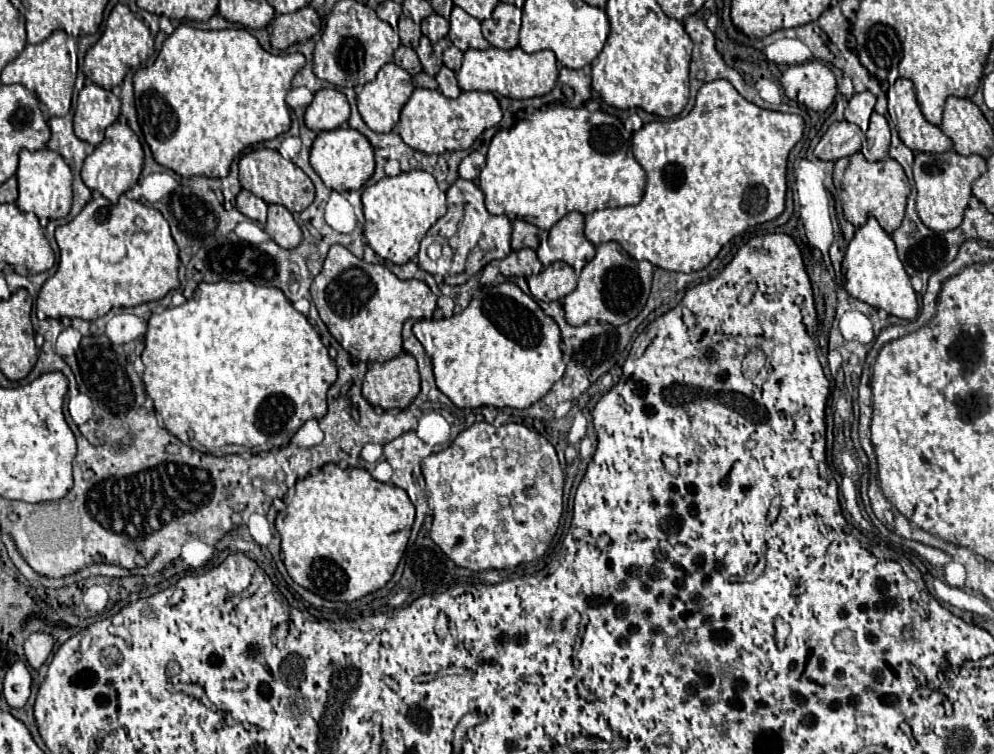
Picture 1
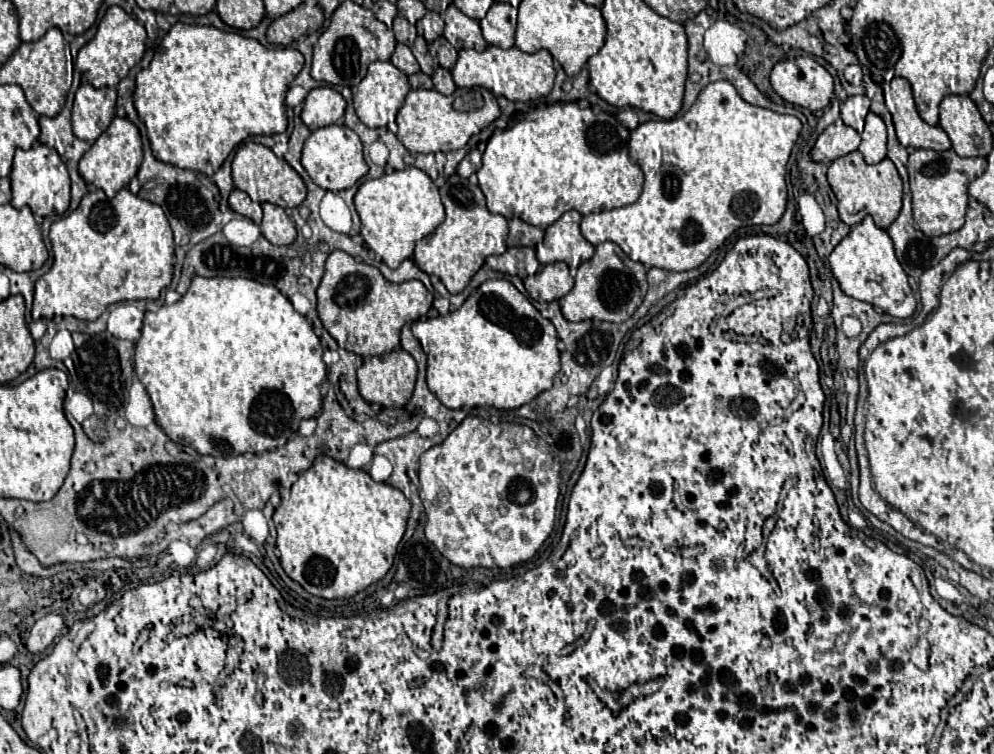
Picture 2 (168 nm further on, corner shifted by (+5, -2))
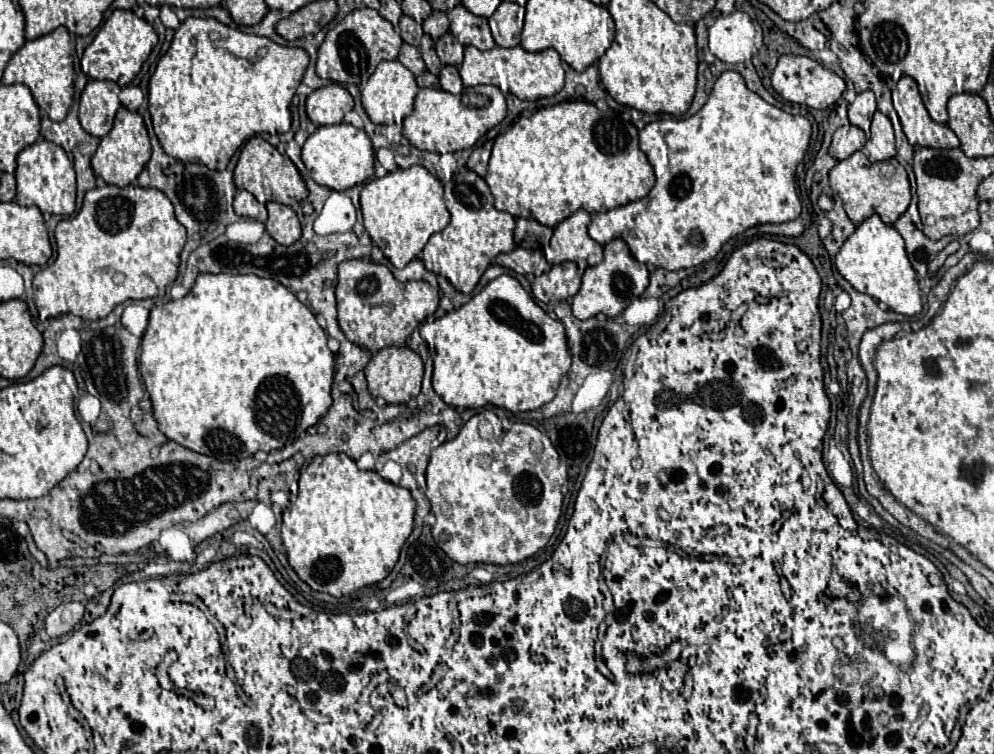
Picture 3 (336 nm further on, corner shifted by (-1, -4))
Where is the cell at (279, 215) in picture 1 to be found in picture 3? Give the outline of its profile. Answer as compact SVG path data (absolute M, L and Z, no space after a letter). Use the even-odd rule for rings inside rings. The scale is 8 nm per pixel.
M268 203L268 221L266 231L272 239L276 239L280 245L292 245L300 239L300 221L296 213L280 203Z

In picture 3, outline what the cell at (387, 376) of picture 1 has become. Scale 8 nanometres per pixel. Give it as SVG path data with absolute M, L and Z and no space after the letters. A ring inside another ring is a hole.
M384 347L366 365L366 381L372 397L380 397L386 403L408 403L420 393L420 383L424 375L424 363L416 351L410 347Z

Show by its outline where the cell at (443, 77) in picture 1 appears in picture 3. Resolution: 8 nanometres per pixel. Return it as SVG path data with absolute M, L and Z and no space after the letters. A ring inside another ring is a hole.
M452 65L442 67L442 71L440 71L440 85L448 93L462 93L464 91L464 85L462 85L462 79L458 75L458 69L452 67Z

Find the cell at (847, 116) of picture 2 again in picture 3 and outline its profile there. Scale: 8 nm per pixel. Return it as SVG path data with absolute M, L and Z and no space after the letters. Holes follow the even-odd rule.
M862 91L862 93L858 93L858 97L848 105L848 119L850 119L852 125L860 127L868 137L870 135L874 111L876 111L874 93L872 93L872 91Z

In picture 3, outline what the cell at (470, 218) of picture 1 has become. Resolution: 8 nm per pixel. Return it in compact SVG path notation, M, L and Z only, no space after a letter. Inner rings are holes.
M466 167L456 171L452 181L444 185L444 201L452 219L444 227L444 233L438 231L428 239L422 261L428 271L446 277L458 291L472 293L494 257L514 249L514 217L494 209L494 197L486 181Z

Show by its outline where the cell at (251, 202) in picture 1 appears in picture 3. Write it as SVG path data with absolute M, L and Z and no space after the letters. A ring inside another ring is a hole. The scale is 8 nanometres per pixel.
M236 191L234 197L234 211L240 217L250 217L250 219L258 219L258 221L266 221L266 207L262 203L256 201L256 197L248 191Z

